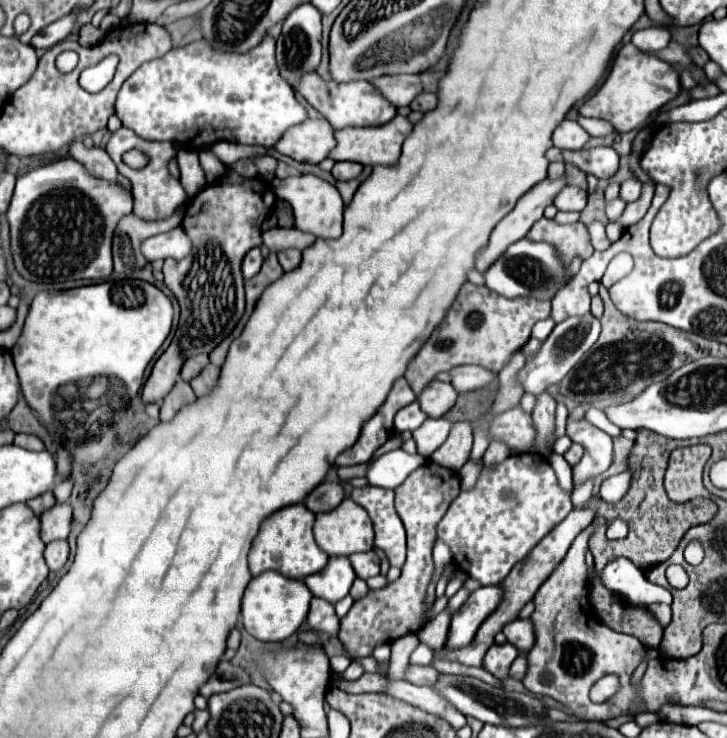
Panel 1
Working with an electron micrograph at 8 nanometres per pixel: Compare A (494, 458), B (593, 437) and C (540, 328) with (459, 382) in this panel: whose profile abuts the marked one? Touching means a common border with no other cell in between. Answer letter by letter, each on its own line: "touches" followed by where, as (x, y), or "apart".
A: apart
B: apart
C: apart

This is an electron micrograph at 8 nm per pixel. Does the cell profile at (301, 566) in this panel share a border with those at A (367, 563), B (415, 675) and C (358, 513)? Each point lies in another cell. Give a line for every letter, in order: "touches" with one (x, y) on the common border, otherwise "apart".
A: apart
B: apart
C: touches (316, 540)

